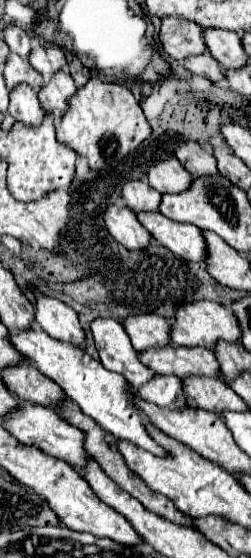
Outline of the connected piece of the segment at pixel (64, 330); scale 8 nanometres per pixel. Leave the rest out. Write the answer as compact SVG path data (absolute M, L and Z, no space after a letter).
M29 286L29 288L35 292L35 322L53 338L71 342L73 346L83 348L85 336L79 326L75 310L57 298L45 296L35 286Z

